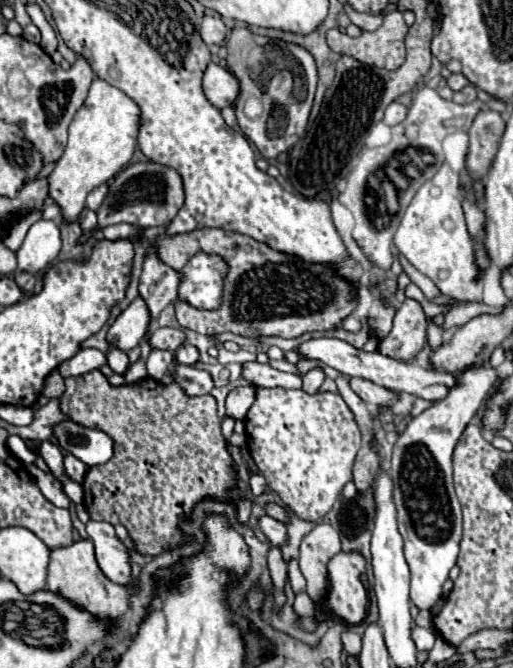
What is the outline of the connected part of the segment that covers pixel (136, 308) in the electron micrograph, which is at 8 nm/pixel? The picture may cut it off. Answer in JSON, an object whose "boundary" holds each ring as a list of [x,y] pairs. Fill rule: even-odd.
{"boundary":[[[137,297],[121,315],[115,319],[115,323],[107,331],[107,343],[121,349],[129,351],[137,347],[145,333],[149,331],[149,311],[145,309],[145,301]]]}

